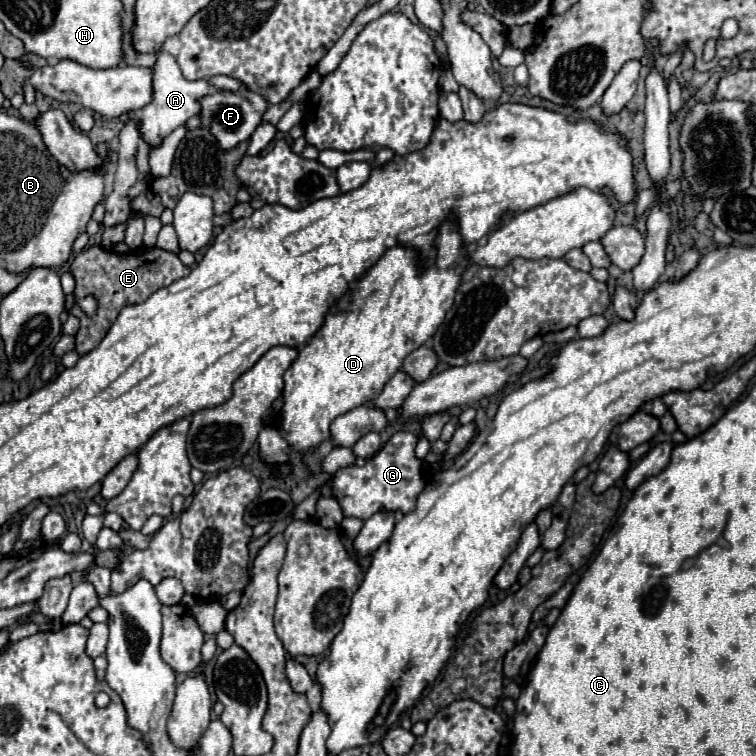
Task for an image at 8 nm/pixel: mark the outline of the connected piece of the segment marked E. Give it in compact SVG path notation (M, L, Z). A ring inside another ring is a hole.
M94 246L94 248L86 248L74 258L74 262L70 264L70 274L76 280L74 298L84 298L86 294L94 294L98 300L98 312L92 318L86 318L86 314L78 306L72 306L70 310L70 314L80 318L80 330L76 334L76 352L82 356L100 344L100 340L108 334L108 328L114 324L114 320L118 318L124 306L144 302L156 290L170 286L172 282L190 274L190 268L186 268L176 254L160 248L142 248L134 254L120 256L100 246Z

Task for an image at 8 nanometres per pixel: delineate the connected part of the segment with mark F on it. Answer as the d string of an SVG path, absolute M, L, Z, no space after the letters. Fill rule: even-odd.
M236 90L236 92L212 92L208 96L204 96L200 100L200 126L202 128L210 128L212 136L218 140L220 148L224 148L224 152L236 148L240 142L248 140L252 136L252 132L258 128L260 118L264 114L264 110L268 108L266 100L250 90Z

